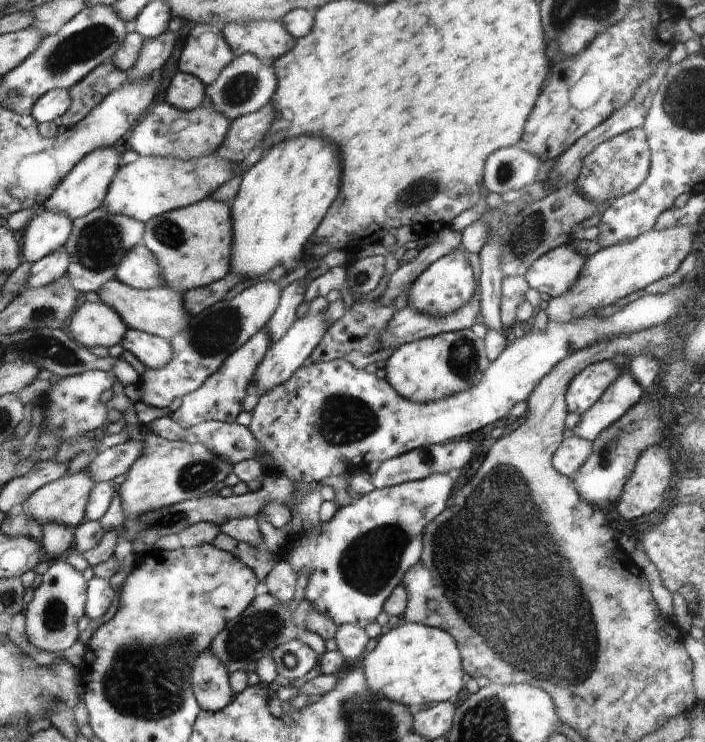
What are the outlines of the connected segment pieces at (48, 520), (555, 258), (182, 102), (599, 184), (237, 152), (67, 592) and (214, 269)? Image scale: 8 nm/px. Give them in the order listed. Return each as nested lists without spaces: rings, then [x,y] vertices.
[[[83,471],[75,472],[73,476],[56,478],[47,485],[40,487],[32,496],[29,496],[21,508],[23,515],[31,521],[37,522],[40,528],[52,523],[77,527],[85,518],[85,508],[92,487],[95,486],[92,477]]]
[[[570,243],[548,251],[530,265],[524,276],[530,287],[552,298],[576,282],[586,256],[572,250]]]
[[[178,71],[171,78],[165,101],[183,111],[194,110],[204,102],[205,84],[195,76]]]
[[[636,127],[599,144],[586,158],[575,180],[581,195],[601,204],[636,190],[646,178],[651,165],[651,152],[646,131]]]
[[[271,102],[256,112],[235,118],[230,123],[222,146],[219,146],[214,153],[233,163],[242,162],[252,152],[256,144],[264,140],[269,122],[272,119]]]
[[[64,557],[49,562],[41,584],[34,590],[34,597],[24,610],[29,642],[46,652],[68,650],[78,640],[77,624],[85,615],[86,589],[87,581],[82,572],[76,570]]]
[[[211,196],[147,220],[141,243],[156,257],[161,286],[184,294],[227,275],[231,271],[232,223],[231,206]]]

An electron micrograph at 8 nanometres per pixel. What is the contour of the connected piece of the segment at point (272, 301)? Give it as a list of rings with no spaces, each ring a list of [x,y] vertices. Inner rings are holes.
[[[270,280],[248,282],[227,298],[194,315],[170,340],[172,360],[162,368],[148,369],[140,376],[138,400],[148,406],[168,408],[176,396],[183,397],[200,388],[214,374],[224,360],[266,327],[278,308],[281,291]]]

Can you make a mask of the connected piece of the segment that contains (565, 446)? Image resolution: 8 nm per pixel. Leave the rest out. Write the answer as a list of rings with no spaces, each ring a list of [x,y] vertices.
[[[568,432],[554,451],[552,464],[560,474],[572,478],[592,451],[593,444],[589,440],[578,438]]]

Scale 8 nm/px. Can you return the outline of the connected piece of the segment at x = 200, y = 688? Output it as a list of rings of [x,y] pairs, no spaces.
[[[210,650],[196,660],[191,676],[193,693],[202,711],[218,712],[226,708],[234,698],[229,686],[230,672]]]

